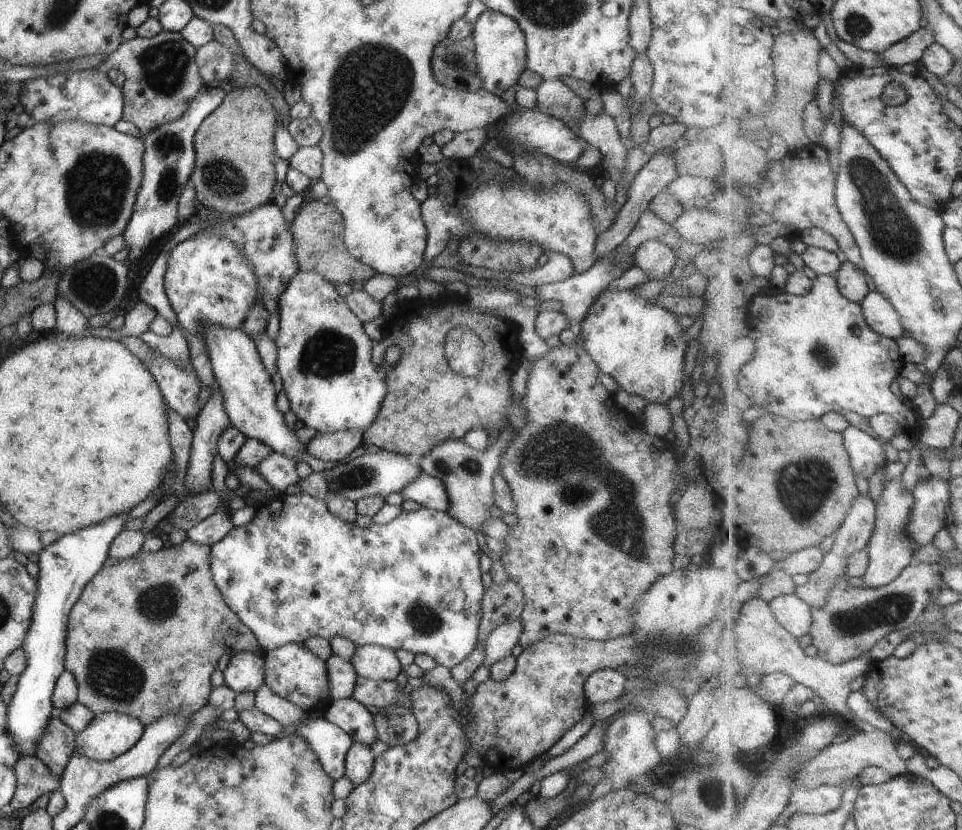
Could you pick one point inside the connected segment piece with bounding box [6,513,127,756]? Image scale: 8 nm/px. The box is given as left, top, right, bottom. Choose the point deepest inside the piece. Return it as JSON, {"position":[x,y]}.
{"position":[64,567]}

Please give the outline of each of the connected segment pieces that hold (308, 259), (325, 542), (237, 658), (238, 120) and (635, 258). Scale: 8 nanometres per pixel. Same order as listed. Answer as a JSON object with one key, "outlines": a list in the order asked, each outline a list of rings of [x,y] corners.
{"outlines":[[[[317,198],[314,201],[307,202],[296,213],[291,221],[290,229],[298,270],[319,273],[332,285],[342,282],[351,285],[355,281],[363,284],[376,274],[375,271],[347,252],[342,239],[344,229],[342,214],[333,203],[324,204]]],[[[307,493],[296,495],[279,494],[271,500],[255,507],[255,514],[241,526],[231,527],[225,536],[210,546],[208,568],[212,581],[221,593],[223,602],[236,614],[237,618],[251,630],[262,652],[276,649],[289,643],[302,644],[309,637],[327,639],[343,637],[349,639],[355,646],[381,645],[391,650],[407,650],[414,655],[427,655],[449,670],[458,665],[467,654],[475,648],[478,639],[478,624],[480,617],[480,598],[483,594],[481,585],[481,570],[478,558],[480,554],[475,532],[457,522],[446,512],[420,507],[415,511],[403,511],[393,516],[386,523],[371,522],[367,527],[359,527],[330,513],[324,499],[317,499]]],[[[239,651],[230,656],[222,672],[224,683],[233,692],[255,692],[264,687],[264,662],[262,652]]],[[[259,87],[233,88],[195,130],[192,140],[194,167],[189,183],[196,190],[198,203],[205,208],[223,214],[241,214],[263,206],[269,200],[271,188],[276,182],[273,160],[276,156],[274,133],[277,122],[275,109],[269,100],[269,96]]],[[[658,240],[643,241],[632,252],[632,264],[640,268],[651,281],[661,281],[677,261],[669,245]]]]}

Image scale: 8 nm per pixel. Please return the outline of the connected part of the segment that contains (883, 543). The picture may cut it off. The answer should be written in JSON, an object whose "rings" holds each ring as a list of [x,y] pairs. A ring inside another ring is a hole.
{"rings":[[[902,476],[891,479],[884,485],[881,498],[876,504],[876,525],[873,531],[867,551],[870,556],[870,563],[867,572],[863,576],[863,586],[865,587],[882,587],[893,582],[909,565],[915,563],[915,552],[917,552],[918,544],[910,535],[910,520],[912,517],[912,510],[915,504],[915,497],[913,491],[904,485]]]}

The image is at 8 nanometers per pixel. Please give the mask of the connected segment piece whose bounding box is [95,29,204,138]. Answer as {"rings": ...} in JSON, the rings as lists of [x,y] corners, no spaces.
{"rings":[[[161,29],[149,38],[136,34],[132,39],[122,40],[95,68],[106,74],[111,67],[117,67],[123,73],[121,119],[137,127],[139,138],[145,137],[163,123],[177,120],[203,86],[204,82],[194,61],[195,49],[178,32]]]}

